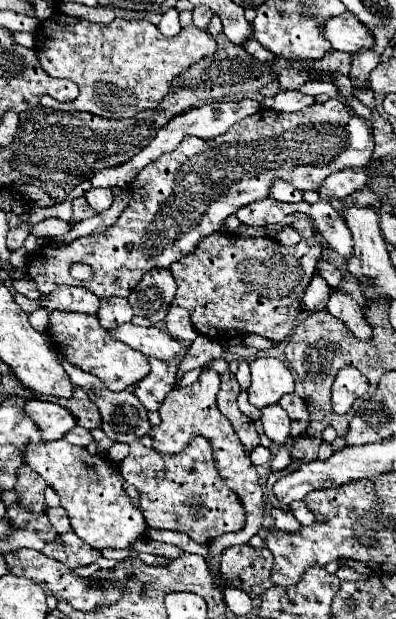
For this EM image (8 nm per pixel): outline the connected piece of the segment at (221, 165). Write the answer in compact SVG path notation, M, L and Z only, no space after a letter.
M327 100L325 104L315 102L309 108L289 114L277 110L259 110L257 114L243 118L225 134L209 142L197 136L187 136L173 152L167 152L161 158L153 160L137 174L137 178L127 188L129 206L123 210L119 220L111 228L107 228L107 232L83 236L65 246L53 244L53 248L49 250L47 246L37 248L33 254L27 256L27 274L37 282L41 294L47 294L47 290L55 290L61 284L73 284L69 266L73 262L83 262L93 268L95 276L89 282L77 282L79 286L89 288L99 298L127 298L145 272L157 266L167 268L177 258L193 252L205 236L217 232L223 226L227 216L235 214L241 206L267 198L275 180L283 180L297 190L319 190L321 182L333 172L345 168L365 168L371 160L373 146L375 142L371 124L339 100Z

